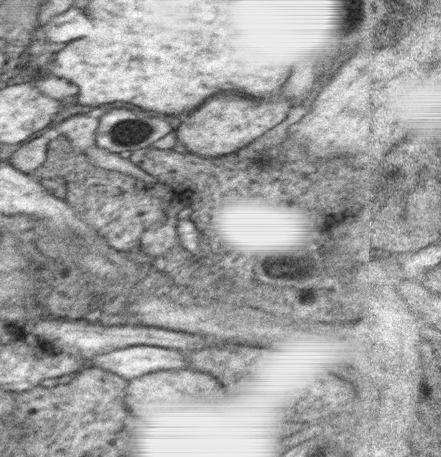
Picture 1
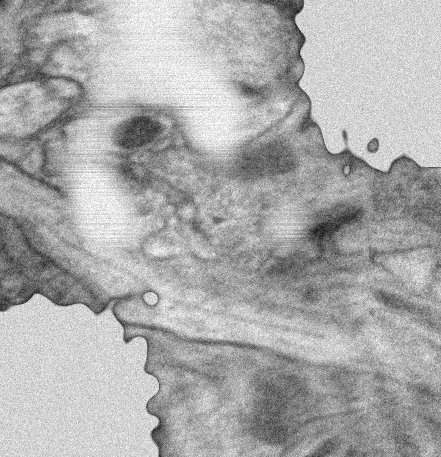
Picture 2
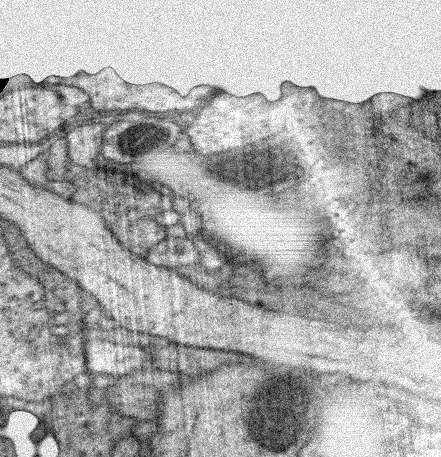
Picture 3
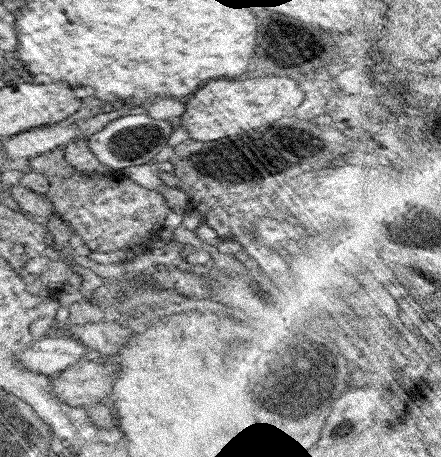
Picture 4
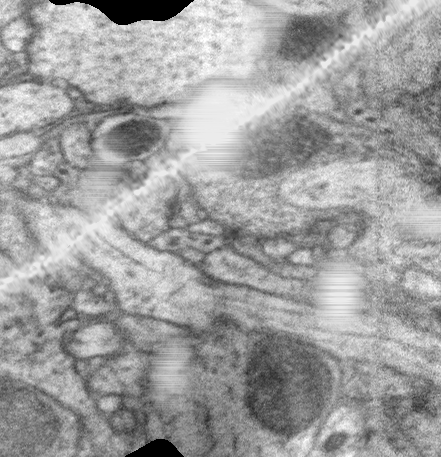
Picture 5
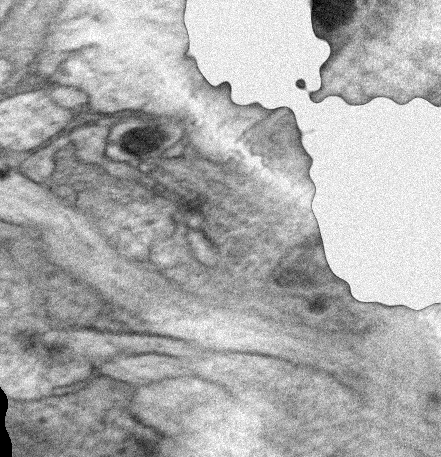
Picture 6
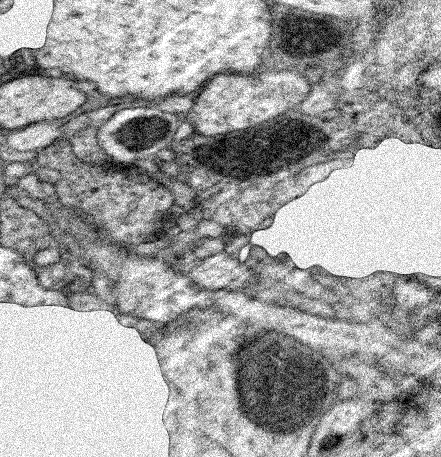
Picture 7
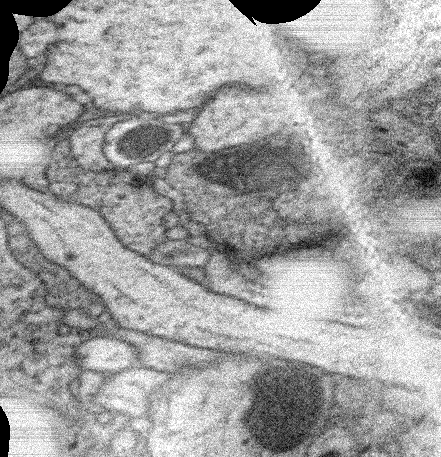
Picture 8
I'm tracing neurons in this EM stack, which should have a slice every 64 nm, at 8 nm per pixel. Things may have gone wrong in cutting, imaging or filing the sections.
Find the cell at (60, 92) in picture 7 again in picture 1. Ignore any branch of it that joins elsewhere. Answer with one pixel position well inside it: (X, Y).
(19, 113)

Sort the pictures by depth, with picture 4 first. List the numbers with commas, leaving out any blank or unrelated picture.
4, 7, 5, 8, 3, 2, 6, 1

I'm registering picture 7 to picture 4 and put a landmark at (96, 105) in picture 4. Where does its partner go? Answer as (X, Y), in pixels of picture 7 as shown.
(105, 97)

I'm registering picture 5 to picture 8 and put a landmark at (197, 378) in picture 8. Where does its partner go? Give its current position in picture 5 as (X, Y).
(200, 364)

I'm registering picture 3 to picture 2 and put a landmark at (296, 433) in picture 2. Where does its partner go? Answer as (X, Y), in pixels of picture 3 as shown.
(300, 440)

